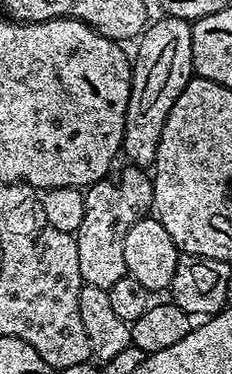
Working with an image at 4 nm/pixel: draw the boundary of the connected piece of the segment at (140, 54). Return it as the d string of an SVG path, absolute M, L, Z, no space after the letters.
M160 16L156 23L145 29L136 46L136 58L132 62L132 87L126 104L126 124L122 154L131 165L155 167L158 156L158 140L162 140L162 128L166 128L166 116L174 108L174 100L182 96L182 88L192 79L192 23L184 18Z

